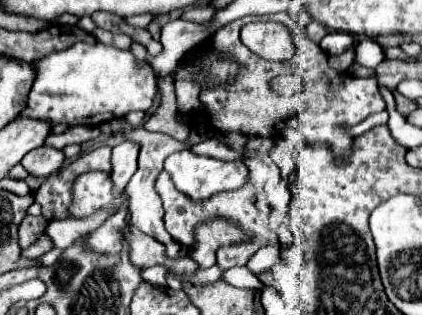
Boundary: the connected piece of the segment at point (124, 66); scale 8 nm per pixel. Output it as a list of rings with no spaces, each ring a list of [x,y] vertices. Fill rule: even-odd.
[[[75,43],[73,47],[47,55],[33,63],[35,81],[21,117],[47,121],[49,125],[101,125],[125,117],[129,111],[147,111],[157,95],[157,79],[145,65],[137,67],[129,51],[109,45]]]

